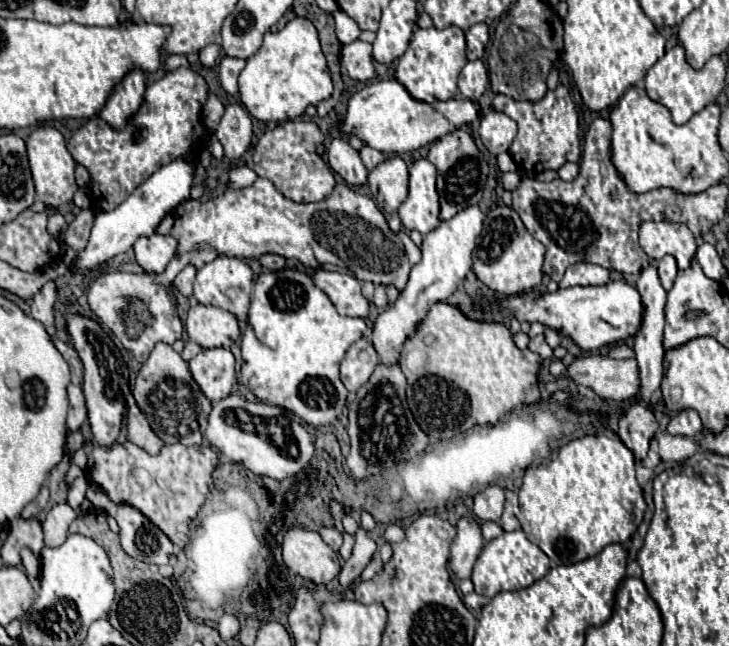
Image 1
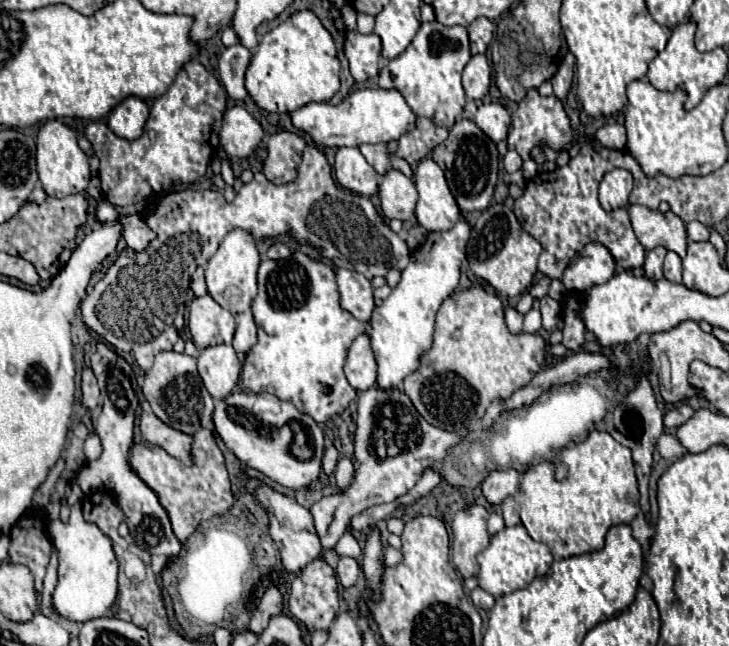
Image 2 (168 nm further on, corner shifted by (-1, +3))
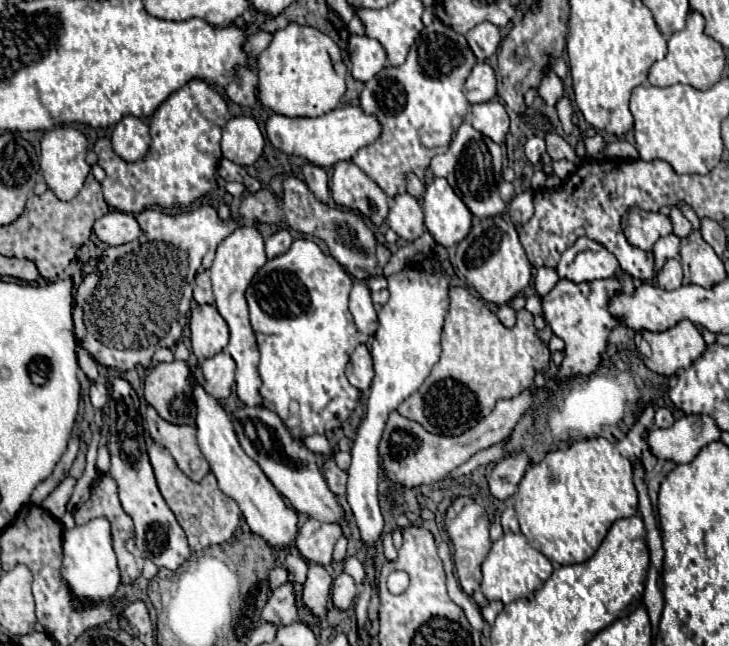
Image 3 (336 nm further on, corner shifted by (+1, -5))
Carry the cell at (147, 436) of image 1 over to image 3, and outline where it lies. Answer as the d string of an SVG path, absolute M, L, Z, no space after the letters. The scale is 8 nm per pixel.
M147 406L147 424L151 438L171 452L177 466L193 482L205 478L205 474L209 472L209 462L205 460L205 456L197 446L195 428L169 424L167 420L161 420L161 416L157 416L157 410L153 406Z

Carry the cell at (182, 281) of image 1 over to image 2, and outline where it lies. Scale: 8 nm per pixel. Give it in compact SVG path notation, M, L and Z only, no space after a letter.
M197 268L191 276L191 290L195 296L205 296L207 294L207 286L205 286L205 276L203 276L203 268Z

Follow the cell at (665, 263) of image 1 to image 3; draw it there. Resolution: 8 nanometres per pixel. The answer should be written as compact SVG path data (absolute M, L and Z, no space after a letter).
M667 260L661 268L661 272L657 274L659 280L659 288L661 290L675 290L681 286L683 280L683 270L681 270L681 262L679 260Z

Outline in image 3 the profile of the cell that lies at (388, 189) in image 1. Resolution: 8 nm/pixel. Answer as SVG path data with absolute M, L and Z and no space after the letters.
M409 194L395 196L389 216L387 216L387 222L399 234L399 238L403 238L407 242L417 240L425 232L423 210L421 210L419 202Z

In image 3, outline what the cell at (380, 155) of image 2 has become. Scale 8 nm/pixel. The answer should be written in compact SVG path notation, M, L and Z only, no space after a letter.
M433 20L411 46L403 66L385 66L373 80L365 82L359 106L365 114L381 120L381 136L373 144L361 148L351 162L387 196L393 198L407 192L407 174L413 172L417 178L425 178L431 158L447 150L451 136L469 110L463 84L475 62L477 58L465 36L445 26L441 20Z

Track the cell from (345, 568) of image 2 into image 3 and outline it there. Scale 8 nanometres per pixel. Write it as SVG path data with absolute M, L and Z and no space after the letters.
M339 574L331 586L331 602L339 610L349 610L357 596L357 586L349 574Z

